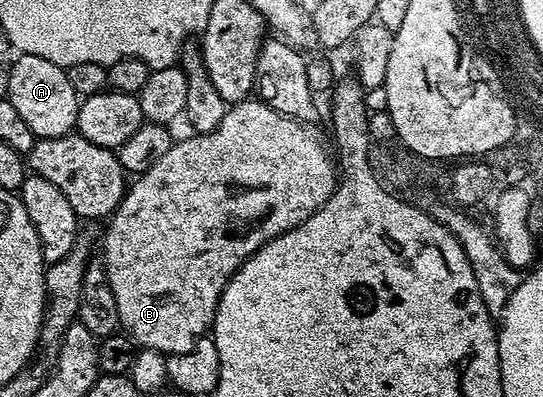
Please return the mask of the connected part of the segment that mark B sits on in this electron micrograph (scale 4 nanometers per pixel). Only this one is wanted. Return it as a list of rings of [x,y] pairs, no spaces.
[[[248,98],[242,100],[239,104],[233,104],[228,107],[224,114],[221,124],[217,126],[211,133],[201,133],[199,135],[191,134],[188,140],[176,139],[172,143],[169,154],[165,154],[165,158],[161,158],[153,165],[151,169],[159,174],[163,174],[163,180],[167,178],[167,182],[181,182],[181,186],[189,186],[189,202],[191,204],[191,216],[189,216],[189,234],[181,234],[181,256],[173,258],[175,260],[175,270],[157,270],[157,276],[151,276],[151,280],[141,280],[141,282],[133,282],[133,280],[119,280],[119,282],[108,282],[112,287],[114,301],[117,302],[117,314],[122,331],[135,341],[136,345],[143,348],[152,348],[164,354],[181,354],[193,350],[193,346],[202,336],[208,335],[209,329],[215,322],[215,311],[219,305],[221,294],[225,290],[225,286],[231,281],[231,276],[239,267],[250,258],[255,251],[261,246],[268,244],[273,238],[277,238],[281,234],[285,234],[289,230],[293,230],[297,226],[301,226],[301,222],[305,222],[305,218],[309,218],[321,206],[325,206],[325,202],[335,193],[337,187],[337,168],[327,157],[327,152],[323,149],[323,136],[319,132],[314,132],[314,127],[308,126],[304,121],[294,120],[288,116],[282,116],[277,110],[273,110],[269,105],[263,103],[258,98]]]

